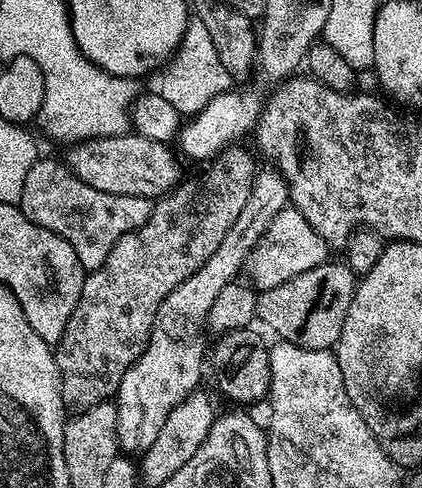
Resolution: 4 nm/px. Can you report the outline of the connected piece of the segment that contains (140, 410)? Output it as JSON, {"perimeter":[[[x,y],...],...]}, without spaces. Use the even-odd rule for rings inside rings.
{"perimeter":[[[229,233],[222,241],[222,245],[218,245],[218,249],[212,254],[210,261],[203,263],[189,279],[179,283],[169,293],[166,301],[162,301],[162,305],[154,317],[154,325],[146,349],[137,357],[132,368],[126,373],[126,377],[122,377],[120,387],[114,396],[116,441],[121,452],[132,453],[128,451],[137,451],[137,453],[143,453],[147,451],[150,445],[154,445],[154,437],[158,437],[158,433],[162,433],[162,425],[166,425],[166,417],[170,417],[173,409],[199,388],[196,386],[200,383],[200,370],[203,367],[205,370],[206,367],[206,347],[204,351],[204,343],[200,338],[203,337],[204,331],[206,332],[208,314],[212,306],[223,296],[224,290],[235,280],[232,278],[239,271],[241,274],[246,263],[244,239],[236,234]]]}

